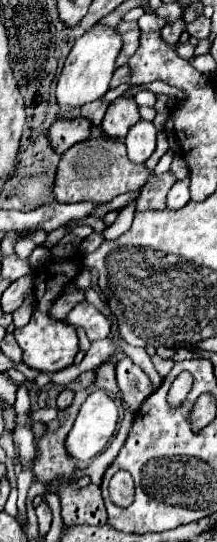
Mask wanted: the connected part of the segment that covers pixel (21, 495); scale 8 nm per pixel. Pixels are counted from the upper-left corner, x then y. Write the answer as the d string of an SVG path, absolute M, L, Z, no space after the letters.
M32 465L27 469L27 471L22 471L17 479L17 490L18 490L18 500L17 506L19 506L19 514L25 514L25 500L27 498L27 493L33 482L34 475L31 471Z

